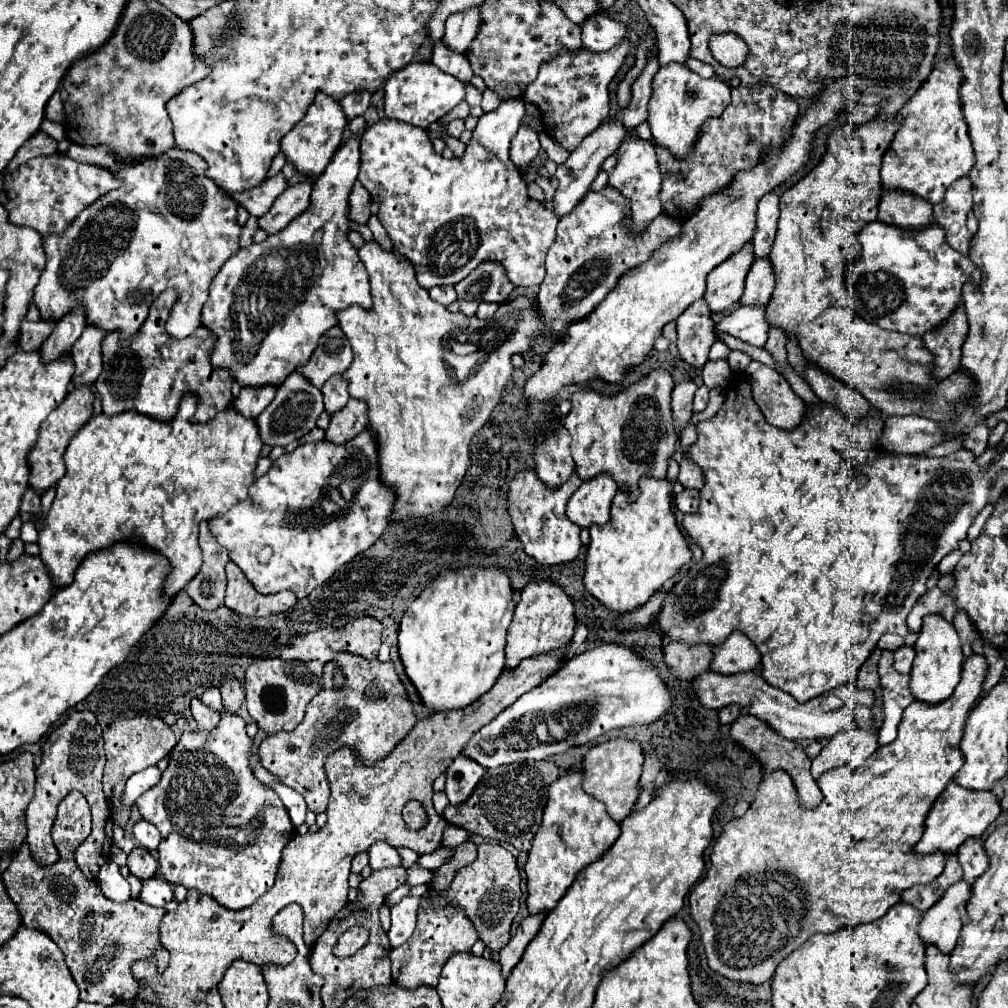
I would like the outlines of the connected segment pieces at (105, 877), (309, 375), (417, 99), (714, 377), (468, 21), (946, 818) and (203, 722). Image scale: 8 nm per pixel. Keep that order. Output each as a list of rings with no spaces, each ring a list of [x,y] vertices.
[[[107,862],[101,868],[97,882],[107,898],[111,898],[115,902],[125,902],[129,898],[129,882],[121,876],[119,866],[115,862]]]
[[[339,330],[327,332],[327,336],[323,336],[315,348],[311,360],[305,366],[297,368],[297,372],[303,374],[303,378],[307,378],[315,388],[321,388],[331,376],[343,374],[347,366],[351,366],[351,358],[353,352],[345,334]]]
[[[411,62],[405,68],[391,74],[385,82],[385,118],[401,120],[423,130],[447,112],[451,112],[461,100],[465,100],[465,86],[451,74],[443,74],[431,62]]]
[[[709,360],[703,366],[703,382],[707,388],[719,388],[725,386],[731,376],[731,368],[725,360]]]
[[[471,8],[447,18],[445,34],[441,42],[457,54],[465,54],[471,40],[479,32],[479,8]]]
[[[953,780],[945,786],[945,790],[939,794],[939,798],[933,802],[927,818],[925,818],[925,830],[919,844],[915,844],[915,850],[919,856],[943,852],[943,854],[957,854],[959,846],[969,838],[979,838],[989,824],[995,822],[1001,808],[993,792],[975,792],[965,790],[957,786]]]
[[[199,698],[191,702],[191,714],[193,714],[193,720],[197,722],[199,730],[213,730],[221,718],[217,712],[211,712],[209,708],[205,708]]]

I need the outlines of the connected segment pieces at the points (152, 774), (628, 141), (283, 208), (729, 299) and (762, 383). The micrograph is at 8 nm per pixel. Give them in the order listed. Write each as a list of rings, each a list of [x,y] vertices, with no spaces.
[[[153,766],[153,768],[147,768],[147,770],[143,770],[143,772],[133,774],[133,776],[127,780],[127,786],[125,786],[125,792],[123,792],[123,802],[129,804],[129,806],[133,806],[135,800],[137,800],[143,792],[147,792],[149,788],[153,788],[153,786],[159,782],[159,778],[161,778],[161,770],[155,768],[155,766]]]
[[[625,136],[617,150],[617,164],[609,172],[607,186],[619,190],[627,204],[631,204],[631,232],[641,234],[659,214],[665,214],[661,202],[659,202],[659,192],[661,192],[661,172],[657,164],[657,154],[655,146],[647,140],[639,140],[633,136]]]
[[[305,180],[301,184],[287,186],[283,190],[283,194],[279,194],[279,198],[271,206],[271,210],[265,216],[257,218],[259,228],[265,230],[267,234],[281,232],[295,216],[299,216],[303,210],[307,210],[311,188],[313,188],[313,180]]]
[[[745,244],[737,254],[719,264],[707,278],[705,302],[713,314],[727,312],[743,294],[745,276],[753,264],[751,244]]]
[[[753,360],[745,374],[751,382],[755,402],[771,426],[793,430],[803,422],[807,406],[777,370]]]

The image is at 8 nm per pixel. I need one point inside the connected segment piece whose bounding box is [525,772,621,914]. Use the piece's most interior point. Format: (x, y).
(576, 831)

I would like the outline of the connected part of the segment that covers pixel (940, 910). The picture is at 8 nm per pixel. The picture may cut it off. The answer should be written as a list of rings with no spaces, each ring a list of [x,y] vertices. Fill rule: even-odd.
[[[961,880],[951,886],[943,894],[943,898],[935,906],[931,906],[931,910],[925,912],[923,920],[919,922],[919,938],[925,946],[935,944],[941,954],[953,952],[965,920],[965,906],[969,894],[971,886]]]

